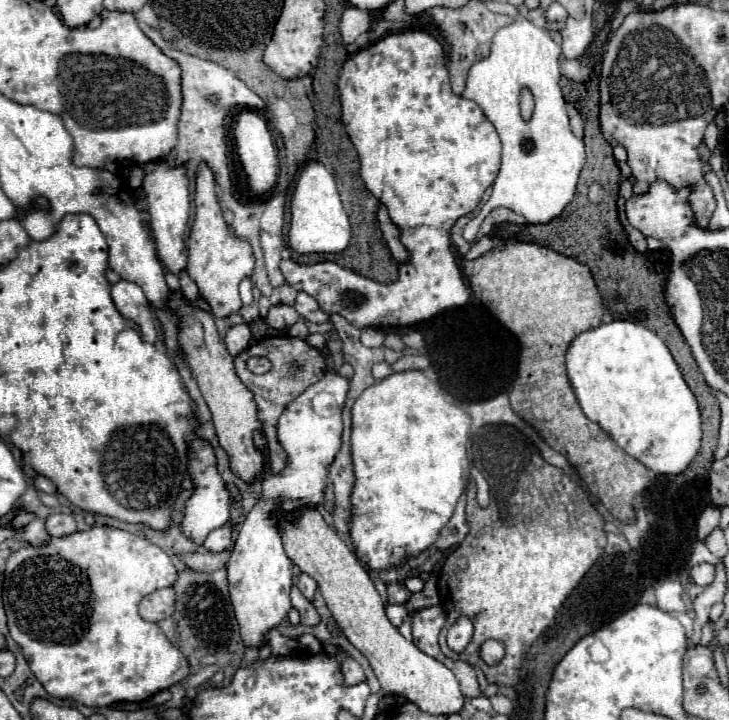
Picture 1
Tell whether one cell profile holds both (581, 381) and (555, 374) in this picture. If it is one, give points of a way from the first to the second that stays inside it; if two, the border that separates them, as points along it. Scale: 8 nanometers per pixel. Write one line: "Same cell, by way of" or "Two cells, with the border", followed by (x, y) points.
Two cells, with the border (575, 339), (566, 353), (565, 366), (568, 379), (576, 394), (577, 402), (580, 404), (582, 411), (584, 411), (584, 415), (590, 420)

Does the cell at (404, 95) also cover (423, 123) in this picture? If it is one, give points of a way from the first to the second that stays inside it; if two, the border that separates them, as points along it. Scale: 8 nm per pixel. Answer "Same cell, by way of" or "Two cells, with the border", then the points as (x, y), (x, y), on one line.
Same cell, by way of (399, 115)

